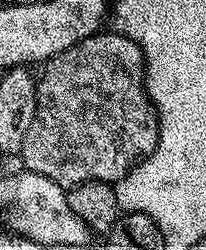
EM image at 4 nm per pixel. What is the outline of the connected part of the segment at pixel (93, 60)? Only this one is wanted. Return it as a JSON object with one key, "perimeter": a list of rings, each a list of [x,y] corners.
{"perimeter":[[[103,30],[97,36],[84,38],[84,42],[76,42],[76,46],[68,46],[64,54],[56,54],[41,65],[40,75],[37,77],[36,86],[36,118],[34,124],[28,126],[28,138],[24,138],[24,146],[20,153],[25,171],[44,174],[44,178],[52,178],[52,182],[59,184],[61,188],[72,189],[78,184],[83,184],[89,180],[105,180],[107,182],[117,182],[139,163],[143,158],[154,153],[155,146],[158,145],[158,113],[154,110],[154,105],[150,103],[150,96],[146,92],[146,60],[142,56],[140,46],[123,36],[121,32],[113,30]]]}

